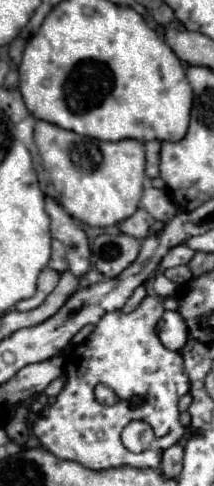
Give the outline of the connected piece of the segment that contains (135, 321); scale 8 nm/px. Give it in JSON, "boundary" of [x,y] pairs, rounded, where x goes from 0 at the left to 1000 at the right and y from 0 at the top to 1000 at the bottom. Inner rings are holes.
{"boundary":[[[678,609],[612,646],[565,638],[500,642],[416,695],[304,733],[313,790],[257,831],[229,835],[210,856],[192,856],[154,877],[154,893],[192,905],[201,922],[248,930],[266,942],[369,951],[425,967],[491,967],[575,955],[621,963],[734,963],[752,955],[762,926],[827,914],[864,893],[827,827],[883,807],[883,778],[846,724],[780,720],[724,683],[762,638],[743,613]],[[463,786],[500,790],[537,807],[537,835],[481,835],[444,823],[435,798]],[[621,819],[659,823],[631,840],[612,835]],[[612,864],[668,864],[715,881],[715,922],[621,934],[565,914],[565,885]]]}

